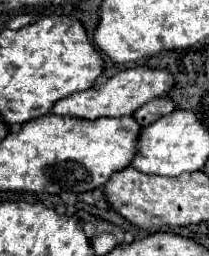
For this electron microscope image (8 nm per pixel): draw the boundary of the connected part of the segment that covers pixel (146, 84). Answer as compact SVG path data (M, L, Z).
M134 67L126 71L118 71L108 81L102 81L86 91L74 93L62 101L58 101L52 107L54 115L60 117L74 117L74 119L100 119L100 117L124 117L132 115L138 107L148 103L154 97L162 97L170 91L170 85L174 85L174 77L164 69L150 69L150 67Z

